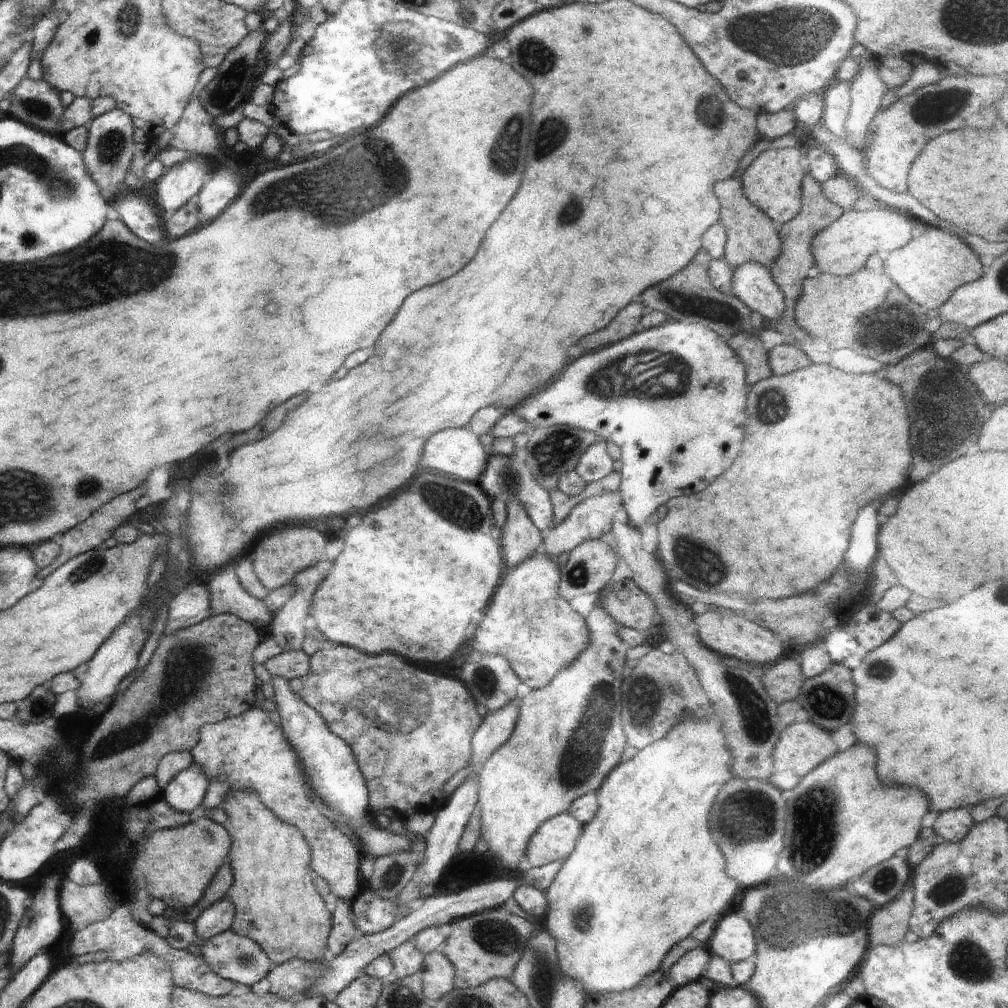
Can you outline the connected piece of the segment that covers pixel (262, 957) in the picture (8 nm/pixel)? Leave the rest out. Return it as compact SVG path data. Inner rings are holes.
M231 928L209 938L202 947L201 956L214 974L233 983L240 983L247 987L256 984L270 972L272 962L264 949L249 936L242 936Z

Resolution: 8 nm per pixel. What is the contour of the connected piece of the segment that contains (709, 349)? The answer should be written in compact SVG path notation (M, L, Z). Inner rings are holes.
M666 322L638 332L624 342L618 342L616 346L608 346L600 352L594 354L584 354L578 360L570 362L554 380L550 386L542 388L540 392L532 394L526 398L522 404L516 406L516 414L530 424L530 431L535 428L552 427L554 425L569 425L570 427L580 427L584 430L592 430L602 436L604 440L614 440L622 448L622 492L621 504L626 508L630 516L632 526L642 526L646 518L664 502L668 502L672 496L690 496L704 490L711 482L714 482L724 470L734 462L734 458L740 452L742 438L744 438L744 426L746 426L746 394L748 394L748 384L746 384L746 370L742 360L738 358L736 352L710 328L698 326L698 324L684 324L684 322ZM644 342L662 342L662 352L672 354L680 360L684 360L688 366L690 362L696 360L696 372L692 372L690 388L696 388L696 392L676 392L668 394L664 398L628 398L628 396L604 396L600 398L590 390L590 384L594 380L594 374L598 370L596 362L608 362L612 364L612 358L622 358L628 354L628 350L642 352Z

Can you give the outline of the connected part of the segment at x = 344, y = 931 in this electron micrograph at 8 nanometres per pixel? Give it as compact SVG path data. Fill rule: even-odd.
M338 898L336 908L332 912L331 931L326 939L327 948L332 957L338 956L352 942L354 935L358 932L357 926L354 926L352 920L350 906L352 906L352 902Z

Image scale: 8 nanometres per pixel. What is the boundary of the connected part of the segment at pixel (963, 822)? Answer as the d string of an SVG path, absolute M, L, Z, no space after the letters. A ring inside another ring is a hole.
M958 808L958 810L946 810L946 812L940 812L936 816L936 822L934 822L934 830L936 834L940 834L944 840L948 840L951 843L960 842L974 826L974 820L970 816L970 812L966 808Z

